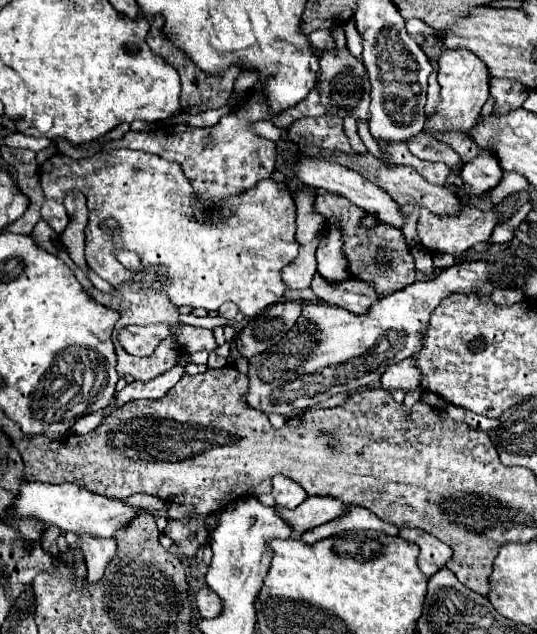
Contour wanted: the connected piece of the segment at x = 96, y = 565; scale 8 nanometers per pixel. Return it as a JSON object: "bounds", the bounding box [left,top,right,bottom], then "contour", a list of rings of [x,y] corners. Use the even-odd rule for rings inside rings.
{"bounds":[78,538,116,582],"contour":[[[78,538],[78,548],[84,552],[86,566],[88,566],[88,580],[96,582],[102,578],[106,564],[114,558],[116,544],[112,538]]]}

